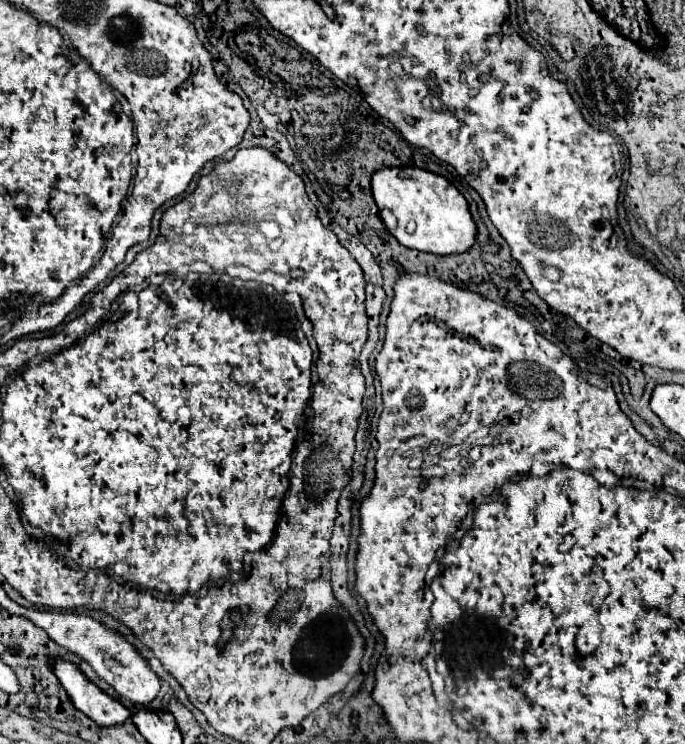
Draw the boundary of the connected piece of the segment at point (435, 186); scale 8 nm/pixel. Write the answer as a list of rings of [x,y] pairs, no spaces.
[[[387,167],[373,175],[371,189],[373,189],[377,207],[381,211],[389,209],[397,217],[399,227],[393,231],[393,235],[395,235],[395,239],[399,239],[401,245],[405,245],[409,249],[417,249],[417,251],[435,253],[435,255],[465,253],[475,245],[477,225],[469,213],[469,205],[467,205],[465,197],[445,177],[425,171],[425,169],[417,169],[417,167]]]

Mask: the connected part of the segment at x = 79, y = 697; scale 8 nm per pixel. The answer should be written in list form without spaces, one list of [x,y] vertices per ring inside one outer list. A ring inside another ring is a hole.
[[[55,661],[55,671],[69,693],[73,705],[93,719],[97,725],[121,725],[131,717],[131,711],[123,707],[119,701],[105,695],[97,685],[93,685],[73,663],[69,661]]]

